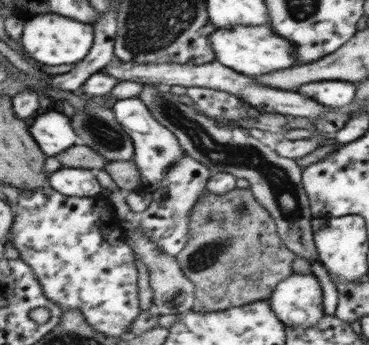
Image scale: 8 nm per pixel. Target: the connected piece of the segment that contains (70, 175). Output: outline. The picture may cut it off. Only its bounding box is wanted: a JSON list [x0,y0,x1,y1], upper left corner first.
[49,169,101,197]

